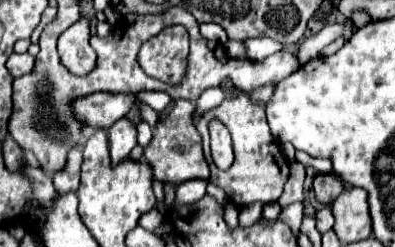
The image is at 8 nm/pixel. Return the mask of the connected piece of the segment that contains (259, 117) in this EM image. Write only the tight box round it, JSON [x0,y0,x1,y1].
[197,94,289,206]

